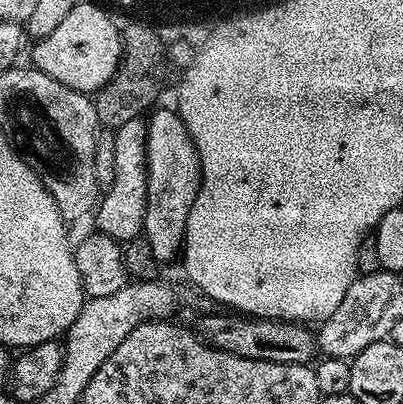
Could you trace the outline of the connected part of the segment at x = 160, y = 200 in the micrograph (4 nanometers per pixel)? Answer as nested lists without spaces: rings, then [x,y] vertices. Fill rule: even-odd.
[[[172,106],[160,107],[150,110],[147,115],[147,209],[143,237],[151,245],[151,253],[155,253],[157,260],[165,261],[176,255],[178,258],[185,246],[187,217],[191,213],[191,205],[195,205],[195,197],[201,184],[201,162],[195,149],[195,141],[181,116]]]

